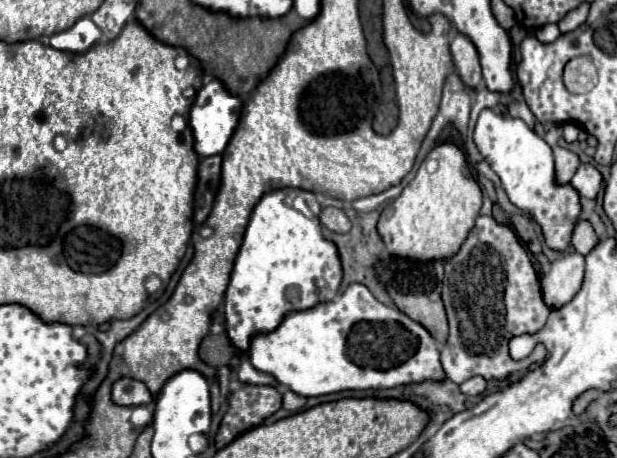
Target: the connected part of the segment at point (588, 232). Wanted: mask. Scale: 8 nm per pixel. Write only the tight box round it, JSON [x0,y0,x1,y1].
[573,220,597,256]

